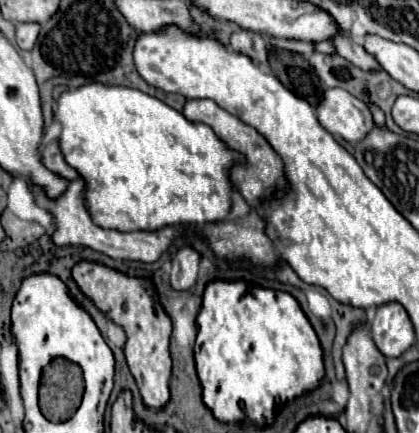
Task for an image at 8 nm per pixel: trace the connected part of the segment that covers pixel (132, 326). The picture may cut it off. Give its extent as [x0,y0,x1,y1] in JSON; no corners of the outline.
[73,261,171,411]

